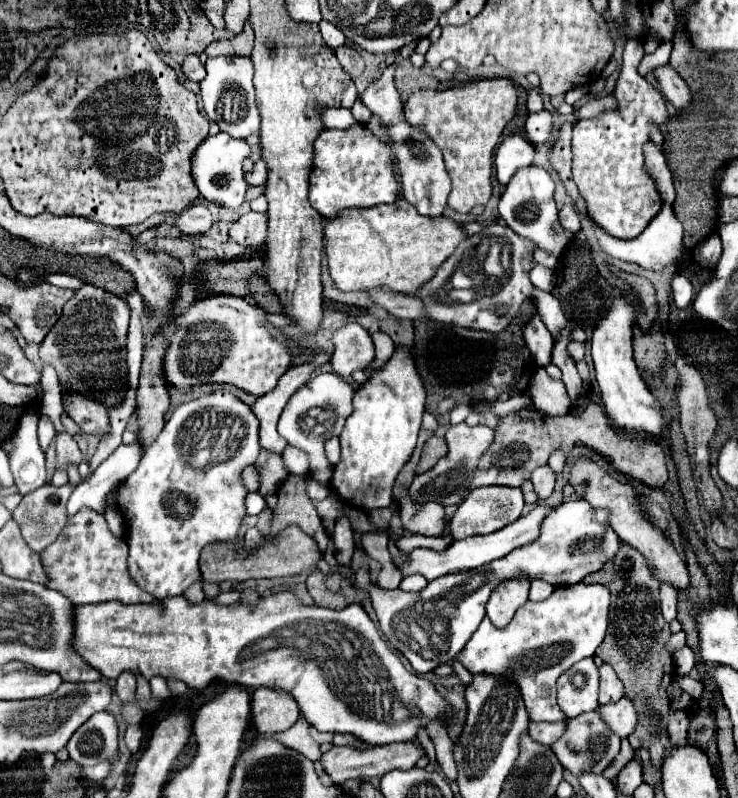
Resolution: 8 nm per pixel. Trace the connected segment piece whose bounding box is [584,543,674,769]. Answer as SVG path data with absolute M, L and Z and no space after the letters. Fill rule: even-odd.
M622 543L616 557L604 563L594 575L586 575L584 583L600 583L610 589L610 625L602 645L596 649L596 655L614 667L618 679L624 683L624 695L634 703L638 713L638 723L634 733L628 737L632 747L646 747L650 751L652 763L660 769L662 757L670 751L670 739L666 733L666 713L670 709L666 687L674 679L672 657L662 651L664 643L670 637L668 621L660 613L660 581L654 579L654 571L648 569L646 559L634 551L634 547Z

